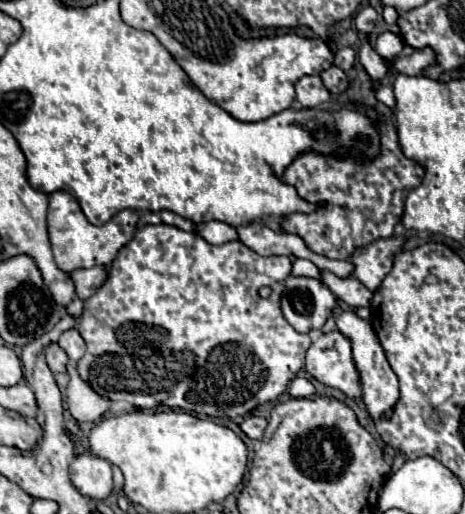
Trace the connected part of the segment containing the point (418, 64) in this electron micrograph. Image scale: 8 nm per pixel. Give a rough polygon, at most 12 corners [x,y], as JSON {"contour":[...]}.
{"contour":[[405,46],[391,70],[419,76],[435,64],[433,48]]}

